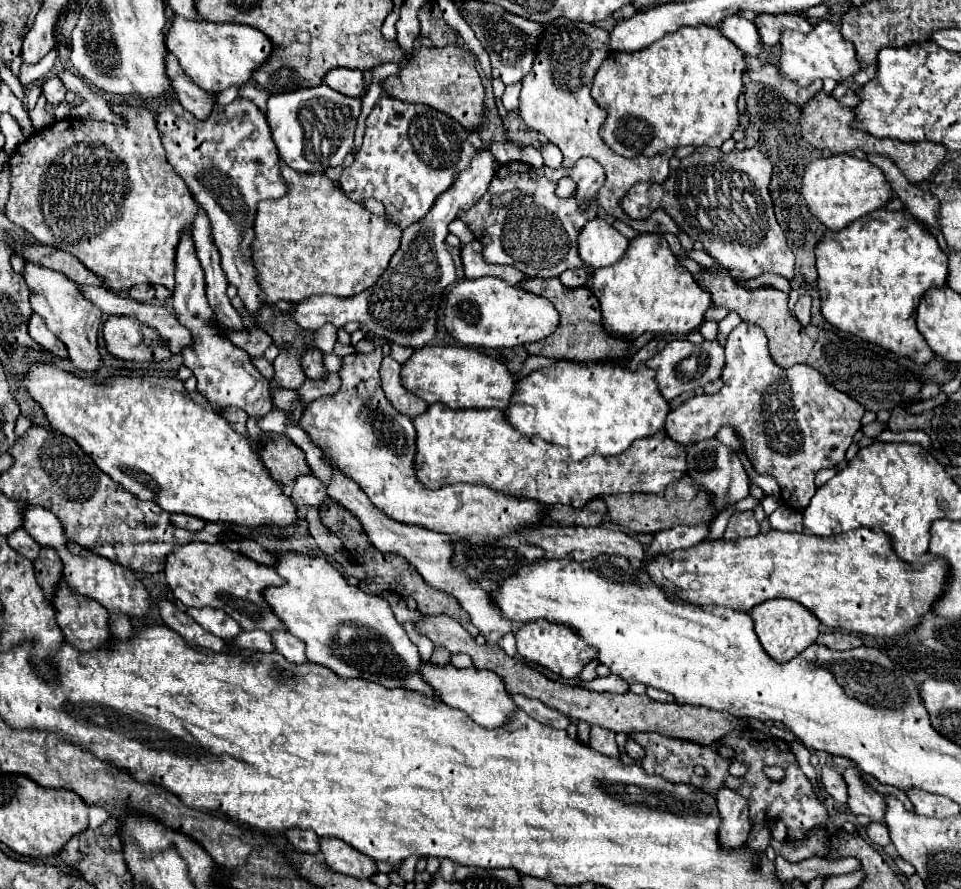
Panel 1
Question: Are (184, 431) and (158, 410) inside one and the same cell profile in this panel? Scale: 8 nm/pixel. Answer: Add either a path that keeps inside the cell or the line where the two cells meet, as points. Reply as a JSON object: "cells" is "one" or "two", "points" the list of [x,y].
{"cells":"one","points":[[173,419]]}

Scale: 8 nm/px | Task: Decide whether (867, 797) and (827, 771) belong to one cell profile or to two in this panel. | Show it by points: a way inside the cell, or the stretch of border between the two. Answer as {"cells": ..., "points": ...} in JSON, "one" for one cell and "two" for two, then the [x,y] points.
{"cells":"two","points":[[843,772],[843,778],[847,785],[848,796],[847,804],[845,806]]}

